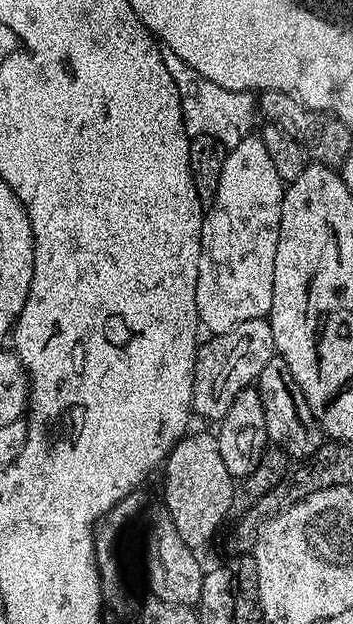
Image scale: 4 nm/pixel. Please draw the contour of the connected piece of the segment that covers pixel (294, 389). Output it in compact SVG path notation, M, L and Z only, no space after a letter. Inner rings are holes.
M275 356L268 360L268 364L264 364L264 372L260 372L256 389L260 396L260 404L264 408L267 439L291 460L305 460L313 456L324 441L322 427L312 416L312 408L308 408L308 400L300 384L296 384L284 359Z

